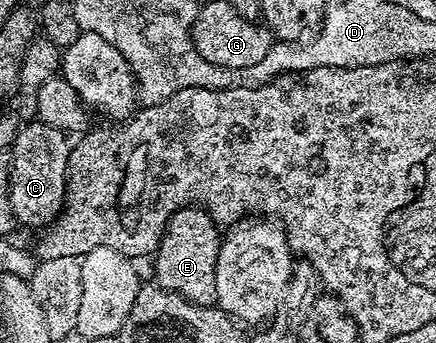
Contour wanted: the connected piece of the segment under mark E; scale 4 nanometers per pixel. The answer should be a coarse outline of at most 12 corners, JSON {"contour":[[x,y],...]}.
{"contour":[[206,209],[171,218],[155,278],[198,306],[218,292],[220,227]]}

